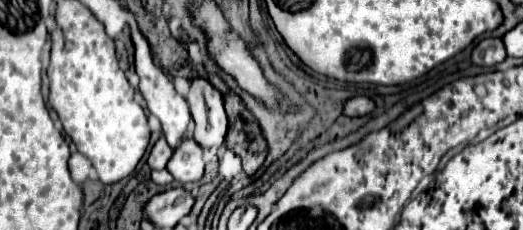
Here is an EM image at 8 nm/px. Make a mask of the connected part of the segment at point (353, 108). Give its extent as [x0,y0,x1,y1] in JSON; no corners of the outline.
[345,96,375,116]

